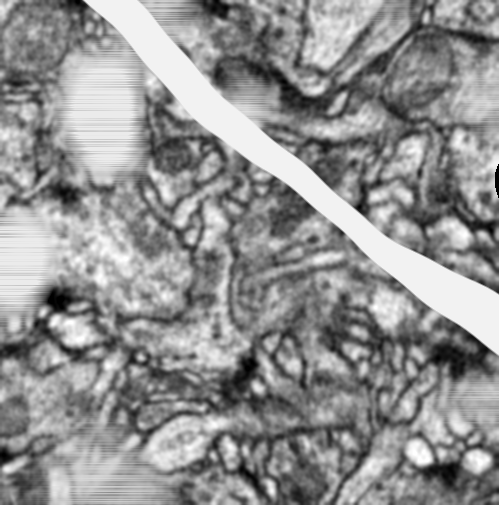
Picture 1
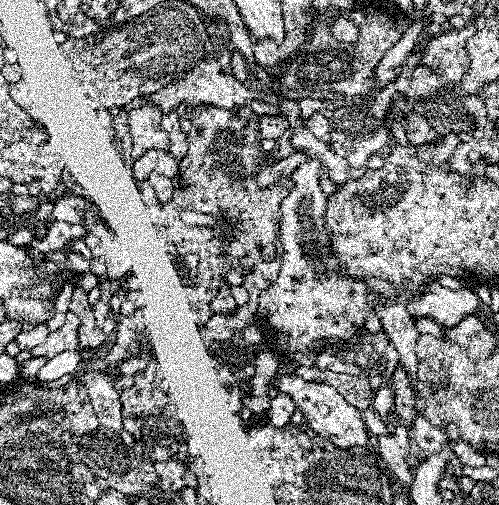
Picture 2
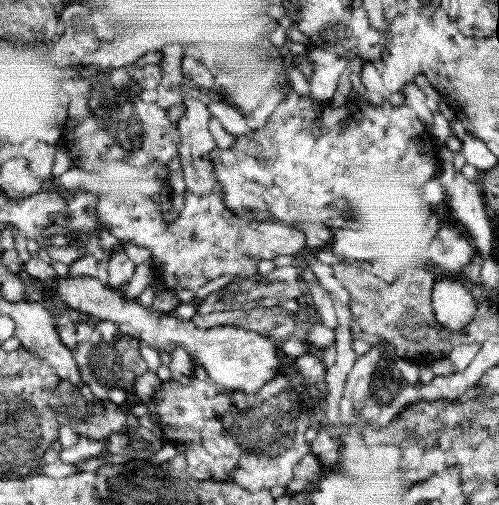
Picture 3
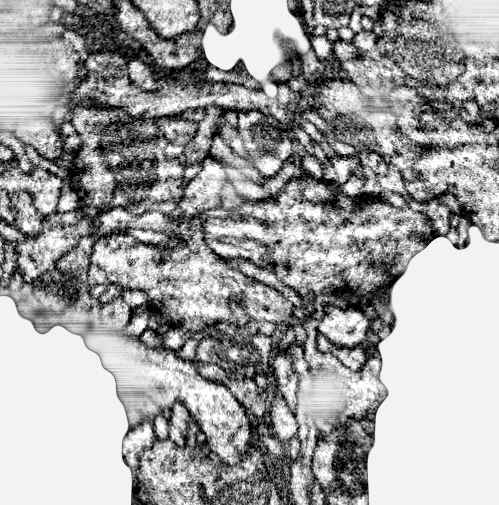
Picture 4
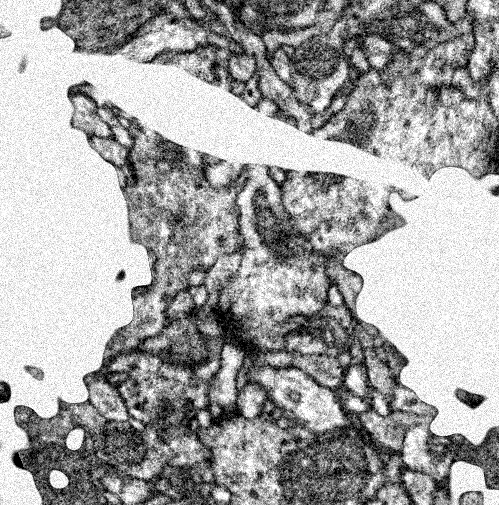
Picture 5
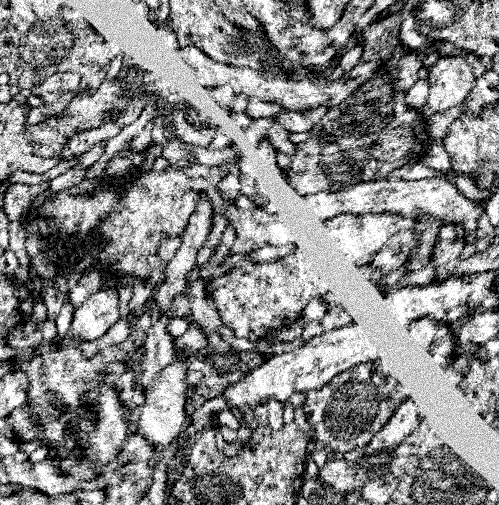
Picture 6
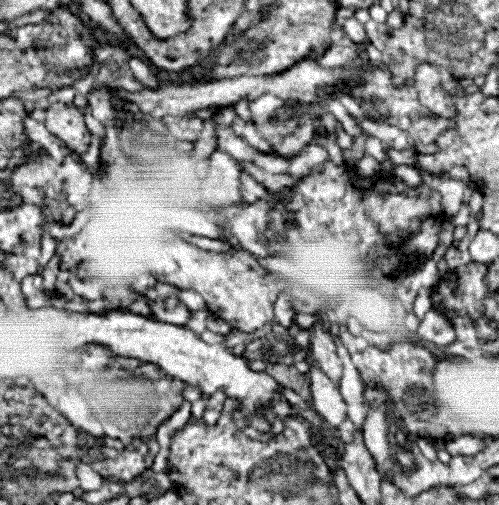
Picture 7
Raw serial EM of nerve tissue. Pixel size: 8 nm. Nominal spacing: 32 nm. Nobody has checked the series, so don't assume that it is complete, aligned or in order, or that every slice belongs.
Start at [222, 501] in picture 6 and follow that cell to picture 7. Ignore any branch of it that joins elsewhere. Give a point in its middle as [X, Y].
[282, 483]

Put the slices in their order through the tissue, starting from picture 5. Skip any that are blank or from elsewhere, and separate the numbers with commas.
5, 2, 1, 3, 4, 7, 6

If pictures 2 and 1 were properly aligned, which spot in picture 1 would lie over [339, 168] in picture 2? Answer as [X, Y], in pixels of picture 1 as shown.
[184, 213]

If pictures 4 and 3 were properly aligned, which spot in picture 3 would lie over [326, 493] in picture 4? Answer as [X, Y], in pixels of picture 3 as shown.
[362, 403]

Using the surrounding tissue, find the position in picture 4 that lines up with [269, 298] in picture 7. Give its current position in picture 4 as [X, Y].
[221, 293]

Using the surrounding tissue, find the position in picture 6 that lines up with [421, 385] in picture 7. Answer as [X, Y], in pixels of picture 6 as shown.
[41, 390]

